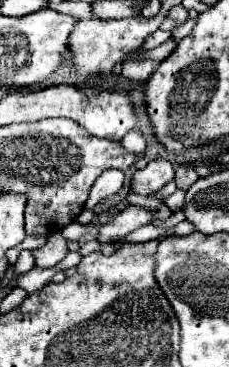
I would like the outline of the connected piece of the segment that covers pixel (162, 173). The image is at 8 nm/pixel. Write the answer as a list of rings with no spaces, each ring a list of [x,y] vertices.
[[[155,159],[149,161],[149,165],[145,169],[135,171],[133,181],[131,181],[131,191],[139,193],[139,195],[149,195],[157,189],[161,189],[167,181],[171,181],[175,175],[171,161],[167,159]]]

